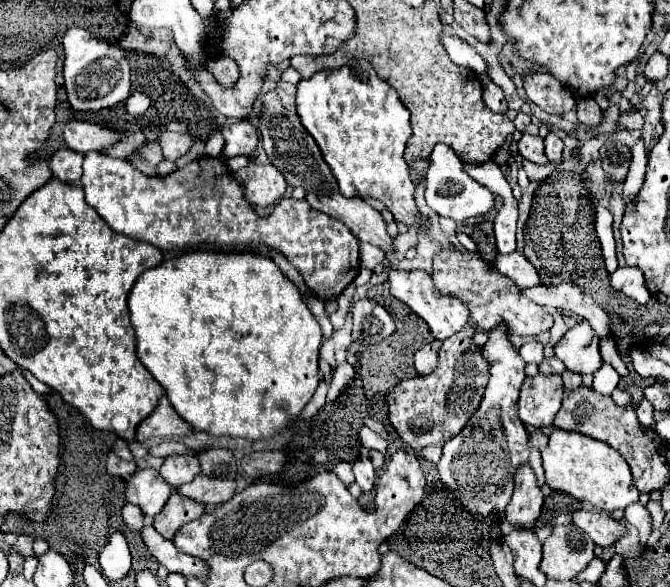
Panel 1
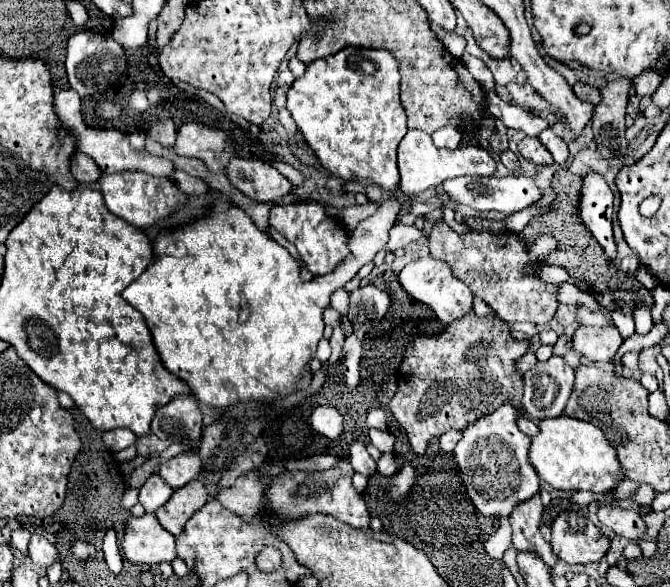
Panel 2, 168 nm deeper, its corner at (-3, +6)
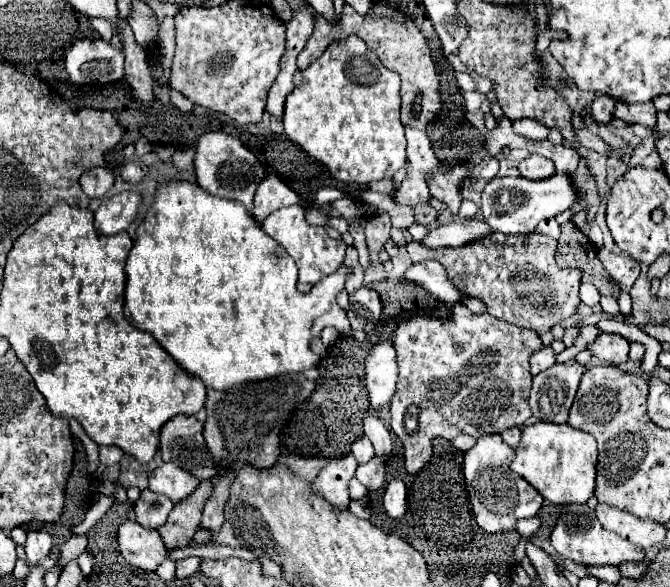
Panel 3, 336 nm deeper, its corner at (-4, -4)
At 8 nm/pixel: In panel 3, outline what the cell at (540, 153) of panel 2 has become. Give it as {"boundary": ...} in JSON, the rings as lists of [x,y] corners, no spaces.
{"boundary":[[[530,154],[528,158],[524,158],[520,164],[518,164],[518,170],[524,178],[528,180],[540,180],[540,178],[548,178],[552,176],[556,170],[554,170],[554,164],[552,160],[540,156],[540,154]]]}

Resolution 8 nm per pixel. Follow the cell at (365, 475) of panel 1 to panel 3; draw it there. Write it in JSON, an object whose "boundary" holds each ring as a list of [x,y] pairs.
{"boundary":[[[364,436],[352,444],[352,454],[358,460],[358,464],[366,464],[370,458],[374,458],[374,448],[372,448],[370,440]]]}

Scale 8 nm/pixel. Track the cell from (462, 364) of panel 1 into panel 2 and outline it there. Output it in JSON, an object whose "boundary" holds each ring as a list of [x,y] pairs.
{"boundary":[[[475,312],[465,314],[463,318],[451,322],[439,336],[415,336],[413,342],[407,346],[403,362],[397,370],[397,392],[389,402],[389,410],[397,418],[397,422],[405,428],[407,438],[415,454],[423,456],[425,448],[431,438],[439,438],[447,430],[465,430],[471,422],[481,416],[495,412],[505,402],[521,412],[523,408],[523,374],[515,368],[515,362],[527,354],[531,340],[515,340],[511,336],[509,324],[499,316],[479,316]]]}

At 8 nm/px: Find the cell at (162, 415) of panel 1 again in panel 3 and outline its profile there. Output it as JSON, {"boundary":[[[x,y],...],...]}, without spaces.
{"boundary":[[[176,416],[172,420],[168,420],[164,426],[162,426],[162,432],[160,432],[160,452],[162,452],[162,460],[164,462],[174,462],[186,470],[190,470],[198,480],[206,480],[206,478],[212,478],[216,474],[216,468],[212,466],[212,458],[208,454],[208,448],[206,448],[206,442],[202,438],[202,422],[196,418],[196,416]]]}

